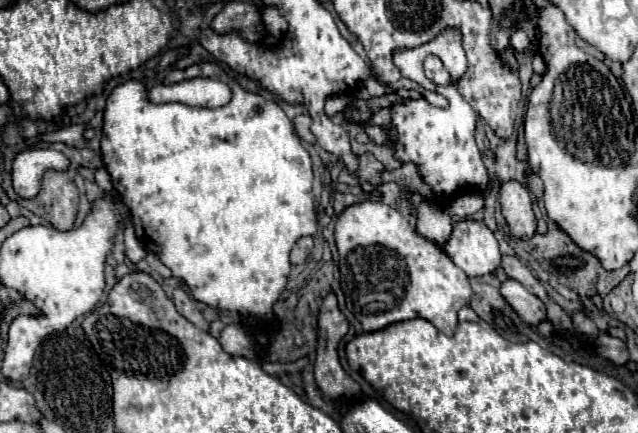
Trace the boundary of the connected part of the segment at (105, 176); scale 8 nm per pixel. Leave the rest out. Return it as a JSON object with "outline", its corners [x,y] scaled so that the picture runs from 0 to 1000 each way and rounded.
{"outline":[[[163,386],[150,390],[149,420],[163,443],[169,443],[177,436],[174,409]]]}

